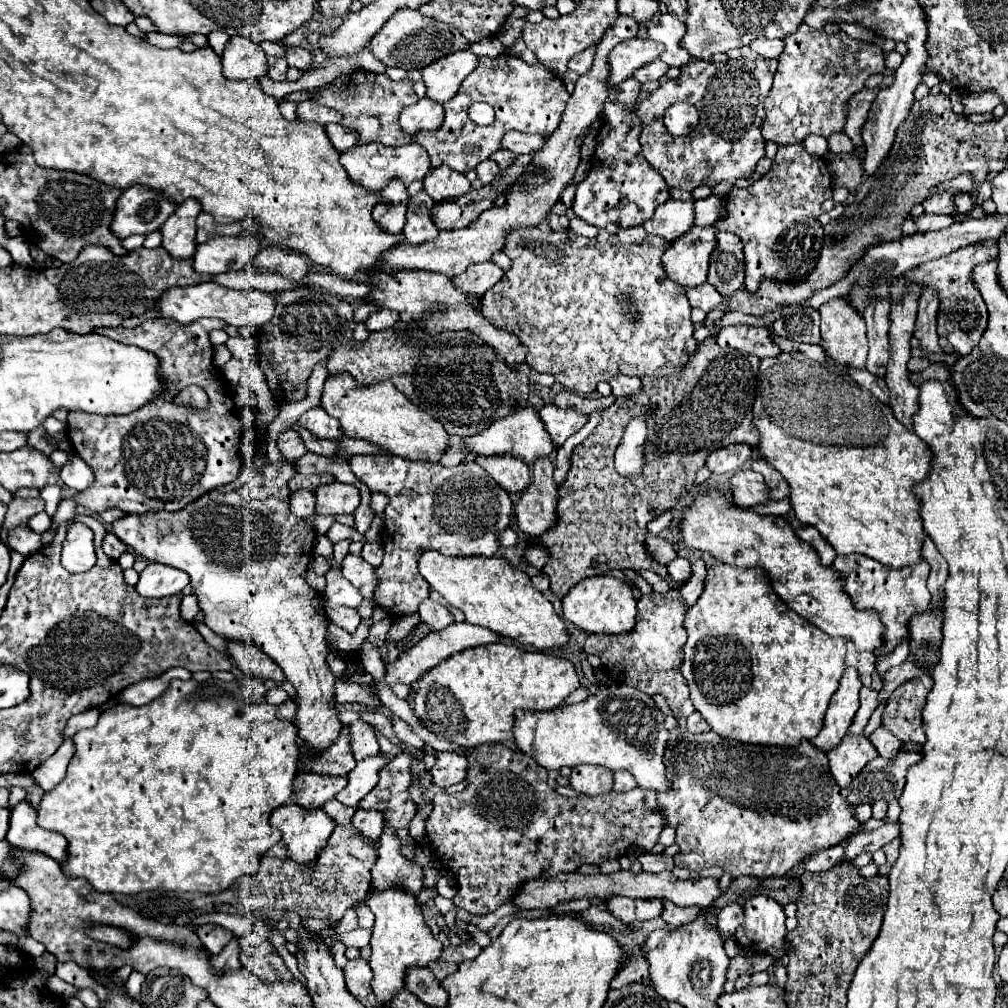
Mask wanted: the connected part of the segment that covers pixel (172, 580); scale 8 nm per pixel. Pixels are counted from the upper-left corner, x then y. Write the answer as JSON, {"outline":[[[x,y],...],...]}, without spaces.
{"outline":[[[154,562],[142,570],[136,590],[140,596],[146,598],[162,598],[162,596],[180,594],[188,582],[190,578],[186,572]]]}

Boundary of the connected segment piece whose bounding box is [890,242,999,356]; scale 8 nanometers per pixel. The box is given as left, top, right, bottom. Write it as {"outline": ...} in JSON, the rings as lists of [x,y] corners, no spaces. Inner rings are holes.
{"outline":[[[988,242],[982,244],[972,244],[966,248],[960,248],[948,256],[930,260],[914,270],[908,270],[902,278],[898,278],[892,286],[890,286],[890,296],[892,300],[898,300],[900,294],[906,290],[906,280],[916,282],[918,286],[932,286],[938,290],[940,294],[940,304],[942,304],[942,314],[946,314],[946,318],[938,318],[938,334],[946,336],[948,342],[962,354],[970,354],[972,348],[978,344],[978,340],[982,338],[986,324],[988,324],[988,312],[986,312],[986,304],[978,292],[978,288],[974,288],[972,282],[972,270],[974,266],[988,262],[998,256],[998,248],[996,245],[990,246]]]}

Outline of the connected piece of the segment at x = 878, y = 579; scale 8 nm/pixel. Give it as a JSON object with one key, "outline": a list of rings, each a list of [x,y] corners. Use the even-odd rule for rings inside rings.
{"outline":[[[852,554],[852,556],[838,556],[834,560],[832,568],[840,570],[844,574],[846,592],[858,610],[872,608],[880,614],[884,628],[886,628],[886,632],[884,632],[886,644],[876,652],[876,656],[892,652],[904,636],[910,636],[908,634],[910,618],[914,614],[918,614],[918,610],[926,610],[926,606],[930,604],[930,592],[926,588],[926,578],[930,574],[930,566],[924,560],[916,562],[914,566],[904,566],[902,570],[890,570],[890,566],[882,566],[880,562],[874,562],[872,558]]]}

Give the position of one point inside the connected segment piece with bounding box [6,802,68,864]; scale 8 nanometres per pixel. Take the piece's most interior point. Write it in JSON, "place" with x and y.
{"place":[24,834]}

